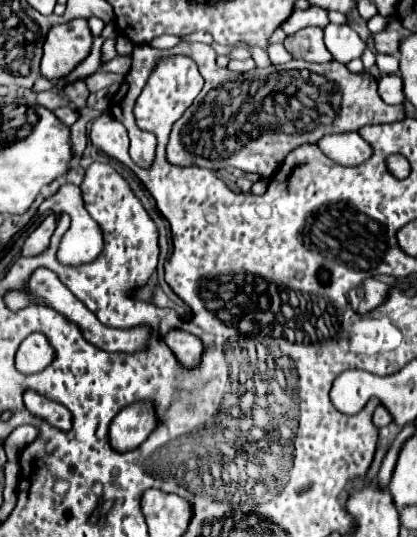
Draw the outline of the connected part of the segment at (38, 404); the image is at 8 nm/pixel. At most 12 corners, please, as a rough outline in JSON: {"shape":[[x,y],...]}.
{"shape":[[24,393],[24,405],[32,415],[56,429],[68,431],[72,415],[64,405]]}

